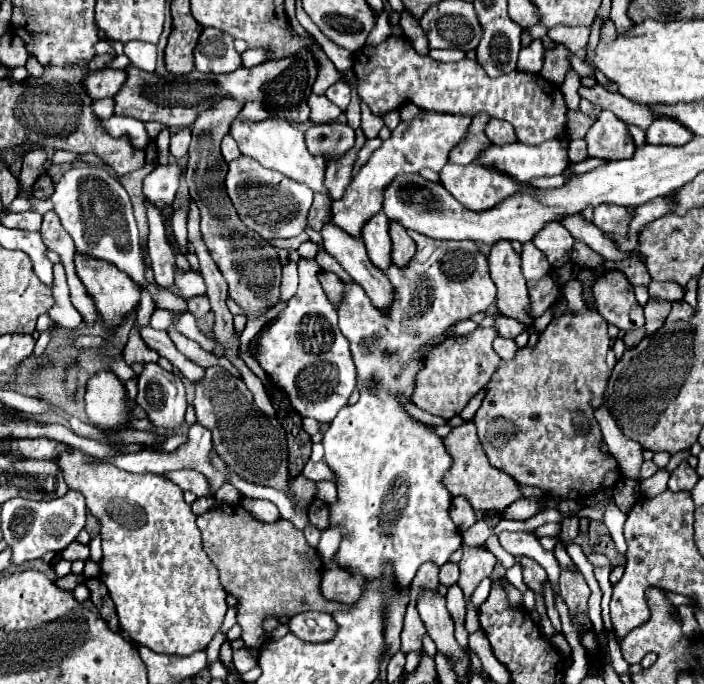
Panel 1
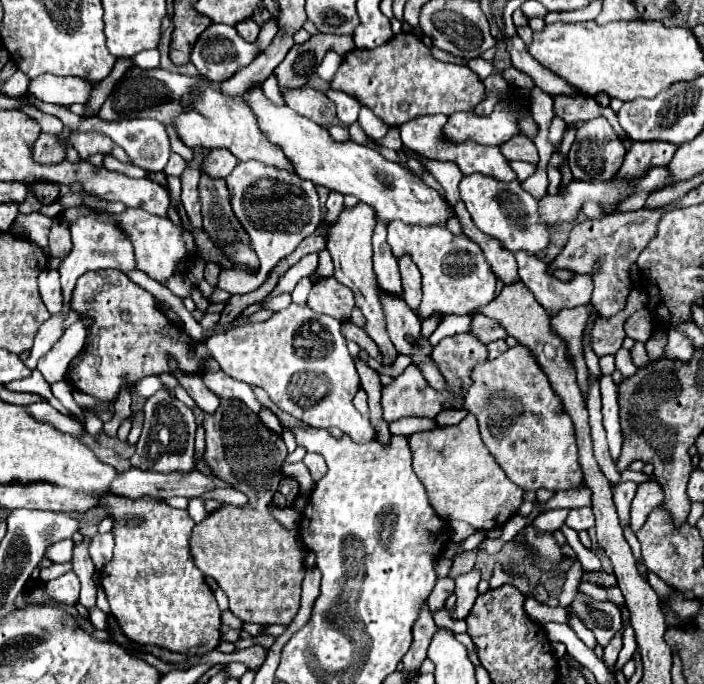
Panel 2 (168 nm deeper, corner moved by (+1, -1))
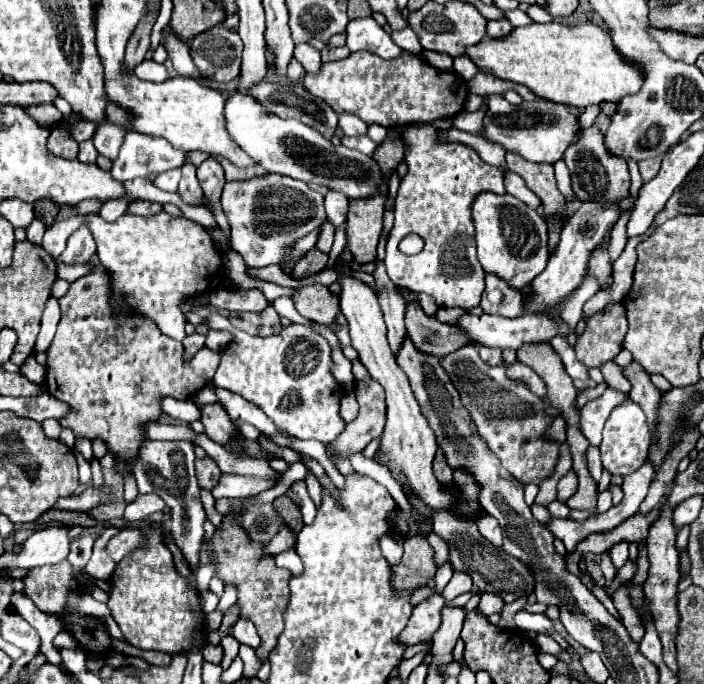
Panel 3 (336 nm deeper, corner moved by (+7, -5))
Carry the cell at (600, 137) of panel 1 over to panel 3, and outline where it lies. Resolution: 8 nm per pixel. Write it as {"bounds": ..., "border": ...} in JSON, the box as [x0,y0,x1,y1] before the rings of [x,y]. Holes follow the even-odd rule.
{"bounds":[563,126,631,206],"border":[[[591,126],[583,130],[581,140],[567,148],[563,160],[571,172],[571,188],[581,202],[599,202],[603,206],[609,206],[609,204],[619,204],[623,198],[629,196],[631,176],[627,162],[607,154],[603,146],[603,134],[599,132],[599,128]]]}

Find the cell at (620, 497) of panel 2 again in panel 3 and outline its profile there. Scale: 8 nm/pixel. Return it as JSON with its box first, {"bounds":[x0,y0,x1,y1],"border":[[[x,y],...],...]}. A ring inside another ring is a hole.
{"bounds":[609,542,629,571],"border":[[[620,542],[612,548],[609,551],[609,555],[616,571],[618,571],[629,559],[629,544],[627,542]]]}

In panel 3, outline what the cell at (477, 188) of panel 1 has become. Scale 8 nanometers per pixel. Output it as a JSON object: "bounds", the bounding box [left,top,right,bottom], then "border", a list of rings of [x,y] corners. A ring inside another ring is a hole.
{"bounds":[473,194,549,290],"border":[[[479,194],[473,204],[473,222],[479,262],[487,274],[495,274],[515,290],[523,290],[545,270],[549,260],[549,244],[543,242],[543,236],[547,236],[547,222],[521,200],[511,194]]]}

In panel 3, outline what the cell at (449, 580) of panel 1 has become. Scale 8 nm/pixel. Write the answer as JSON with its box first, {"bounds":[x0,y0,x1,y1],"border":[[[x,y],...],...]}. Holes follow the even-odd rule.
{"bounds":[397,594,445,646],"border":[[[435,594],[427,600],[423,600],[419,606],[413,608],[413,614],[405,626],[405,630],[399,634],[397,642],[401,646],[413,646],[431,640],[431,636],[437,632],[441,624],[441,610],[445,606],[445,598]]]}

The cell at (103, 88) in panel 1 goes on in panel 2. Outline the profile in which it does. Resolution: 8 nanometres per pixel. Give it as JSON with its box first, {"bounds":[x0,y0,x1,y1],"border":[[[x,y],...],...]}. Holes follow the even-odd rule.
{"bounds":[29,74,91,104],"border":[[[41,74],[33,78],[29,84],[29,92],[33,92],[39,100],[51,104],[75,104],[87,102],[87,94],[91,94],[91,82],[85,82],[77,76],[55,76],[55,74]]]}

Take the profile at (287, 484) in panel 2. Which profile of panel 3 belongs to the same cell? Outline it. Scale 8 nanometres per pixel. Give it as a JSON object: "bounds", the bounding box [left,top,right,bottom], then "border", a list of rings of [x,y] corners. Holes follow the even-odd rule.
{"bounds":[275,496,303,534],"border":[[[281,496],[275,500],[275,506],[279,510],[279,516],[285,516],[285,524],[287,528],[291,528],[295,534],[301,530],[303,526],[303,520],[301,520],[301,510],[287,498],[287,496]]]}

